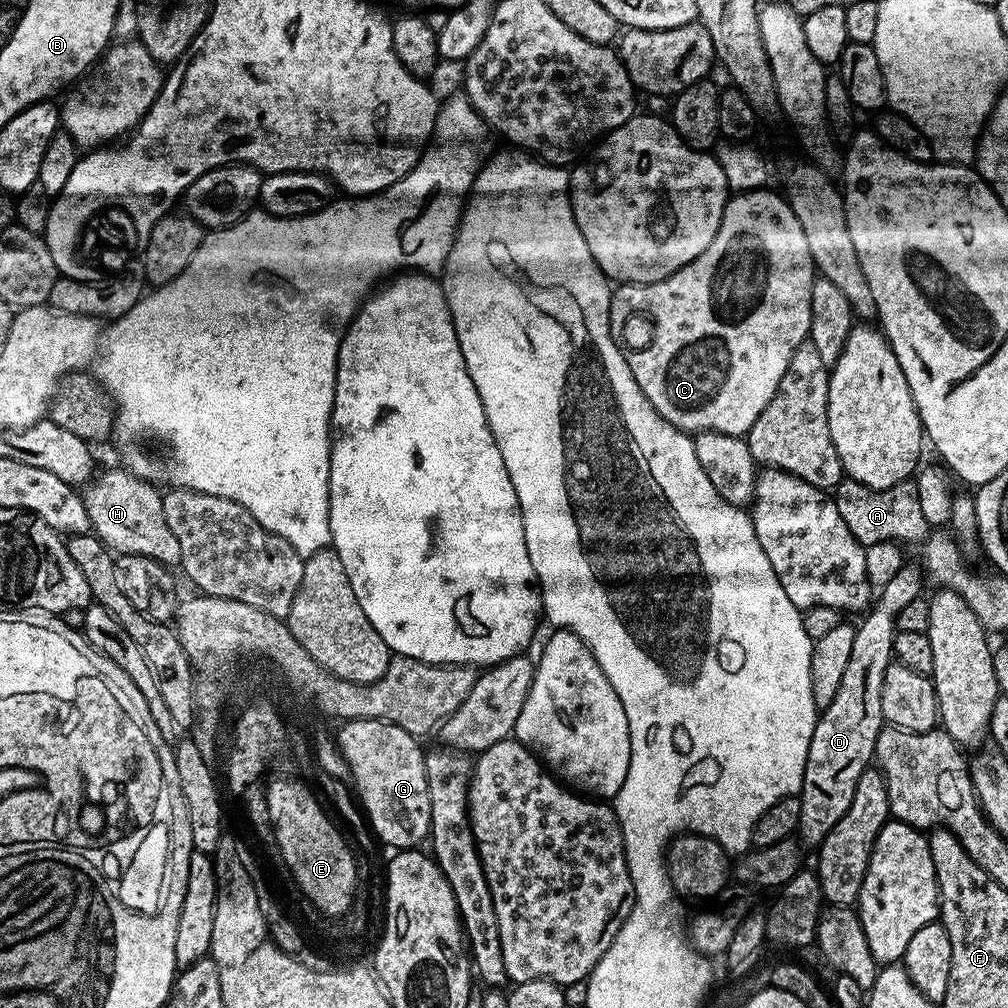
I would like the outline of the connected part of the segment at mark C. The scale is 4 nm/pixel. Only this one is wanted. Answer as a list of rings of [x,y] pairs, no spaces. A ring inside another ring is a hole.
[[[757,190],[733,195],[724,206],[720,225],[710,246],[706,246],[706,250],[702,250],[698,258],[694,258],[674,274],[656,280],[652,284],[620,284],[612,293],[612,305],[610,306],[612,337],[630,366],[630,374],[634,374],[634,382],[638,382],[642,394],[646,394],[650,406],[658,410],[660,417],[683,432],[689,434],[717,432],[727,436],[747,437],[762,412],[766,410],[768,403],[774,398],[790,366],[790,358],[794,358],[794,350],[798,350],[798,346],[802,346],[808,340],[812,317],[810,290],[812,283],[818,278],[818,273],[810,258],[810,245],[806,242],[806,234],[802,234],[802,226],[798,223],[794,210],[783,195],[775,196],[774,193],[768,191]]]

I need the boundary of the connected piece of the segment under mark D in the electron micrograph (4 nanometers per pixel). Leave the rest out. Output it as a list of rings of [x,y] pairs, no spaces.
[[[911,566],[900,568],[892,581],[879,591],[871,610],[863,617],[865,620],[856,628],[854,651],[850,654],[850,666],[846,666],[842,686],[838,688],[834,702],[819,713],[816,729],[810,738],[804,781],[798,793],[798,836],[805,845],[818,846],[826,834],[842,822],[842,814],[846,814],[846,810],[850,810],[850,802],[854,802],[854,790],[862,774],[873,763],[876,739],[886,724],[882,714],[882,684],[886,670],[894,663],[892,651],[900,613],[921,599],[920,591],[924,584],[926,580],[921,569],[919,572]]]

